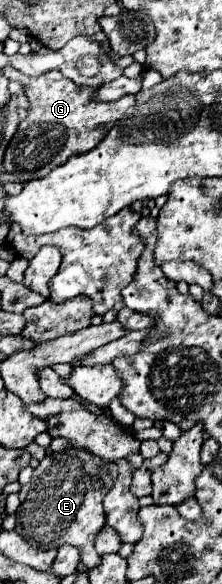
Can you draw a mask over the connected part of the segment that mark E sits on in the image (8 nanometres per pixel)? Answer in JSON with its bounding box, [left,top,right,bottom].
[16,446,118,568]

